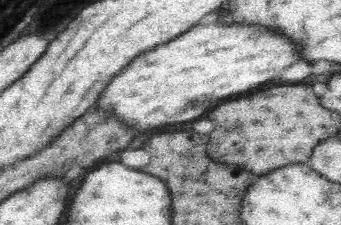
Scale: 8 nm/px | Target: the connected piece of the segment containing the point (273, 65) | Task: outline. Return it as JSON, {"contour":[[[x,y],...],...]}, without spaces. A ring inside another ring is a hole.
{"contour":[[[200,22],[177,39],[137,56],[107,85],[94,107],[111,112],[134,131],[142,133],[164,124],[196,120],[220,100],[266,82],[294,62],[298,62],[298,56],[288,40],[266,28]]]}

